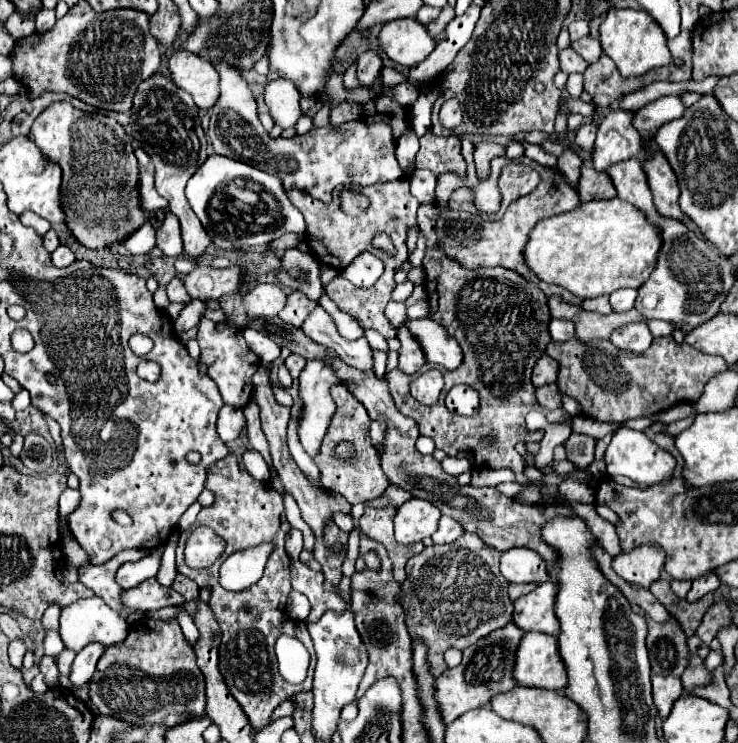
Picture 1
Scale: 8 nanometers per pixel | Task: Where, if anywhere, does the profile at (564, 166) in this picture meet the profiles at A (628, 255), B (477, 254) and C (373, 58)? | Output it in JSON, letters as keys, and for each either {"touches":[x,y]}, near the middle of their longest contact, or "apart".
{"A":"apart","B":{"touches":[565,179]},"C":"apart"}

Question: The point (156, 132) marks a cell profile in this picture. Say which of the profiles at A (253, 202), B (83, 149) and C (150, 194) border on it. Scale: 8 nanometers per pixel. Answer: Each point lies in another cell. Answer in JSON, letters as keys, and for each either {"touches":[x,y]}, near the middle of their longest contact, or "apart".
{"A":{"touches":[190,204]},"B":{"touches":[130,137]},"C":{"touches":[158,192]}}

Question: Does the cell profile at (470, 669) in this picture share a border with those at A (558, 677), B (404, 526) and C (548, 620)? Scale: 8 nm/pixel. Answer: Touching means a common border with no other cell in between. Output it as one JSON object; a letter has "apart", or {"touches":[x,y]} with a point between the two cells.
{"A":{"touches":[515,658]},"B":"apart","C":{"touches":[518,626]}}

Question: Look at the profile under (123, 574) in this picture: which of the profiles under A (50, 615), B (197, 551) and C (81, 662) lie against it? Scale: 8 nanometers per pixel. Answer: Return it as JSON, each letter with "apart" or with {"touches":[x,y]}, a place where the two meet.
{"A":"apart","B":"apart","C":"apart"}

